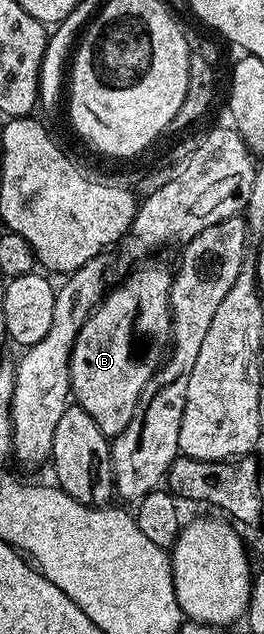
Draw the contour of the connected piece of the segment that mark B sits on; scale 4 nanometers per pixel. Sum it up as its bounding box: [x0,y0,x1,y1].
[71,261,172,437]

